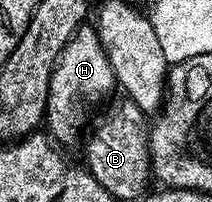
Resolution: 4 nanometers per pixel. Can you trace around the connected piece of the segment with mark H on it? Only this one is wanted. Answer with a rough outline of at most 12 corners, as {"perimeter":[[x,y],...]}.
{"perimeter":[[80,26],[49,80],[45,126],[64,147],[116,86],[98,29]]}

